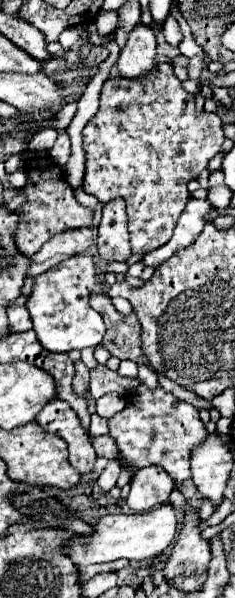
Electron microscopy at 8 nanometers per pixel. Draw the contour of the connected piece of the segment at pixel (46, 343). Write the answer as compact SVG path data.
M72 256L60 262L56 268L34 278L34 290L28 296L28 310L34 322L34 332L40 344L50 352L84 350L98 346L104 336L102 316L88 304L88 298L96 286L96 266L90 256Z

